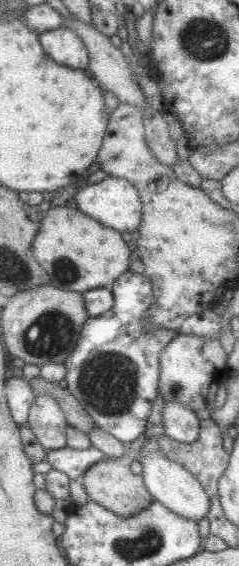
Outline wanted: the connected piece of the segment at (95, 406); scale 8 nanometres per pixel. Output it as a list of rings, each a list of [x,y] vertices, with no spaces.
[[[126,271],[112,284],[114,305],[111,310],[89,317],[81,337],[65,364],[66,389],[94,419],[97,428],[105,430],[124,444],[131,444],[146,430],[152,402],[158,398],[160,354],[164,347],[183,332],[178,329],[143,328],[148,310],[154,302],[151,280],[145,273]]]

